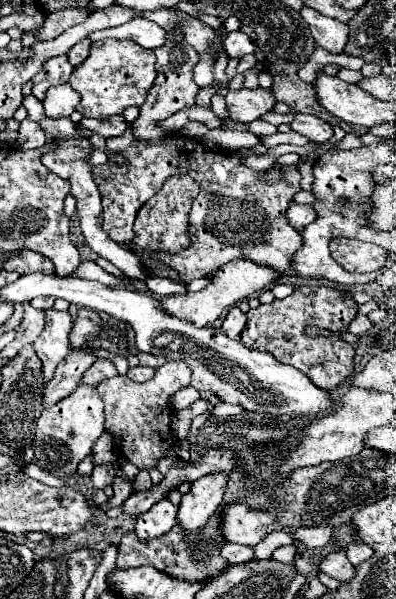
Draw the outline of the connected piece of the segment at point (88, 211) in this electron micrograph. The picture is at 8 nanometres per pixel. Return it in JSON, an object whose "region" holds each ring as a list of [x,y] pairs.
{"region":[[[73,135],[73,137],[55,137],[53,141],[57,143],[57,149],[45,153],[45,155],[41,157],[41,163],[43,163],[49,171],[57,173],[59,177],[63,177],[63,179],[67,179],[67,181],[71,183],[71,193],[73,193],[75,199],[77,199],[77,211],[79,211],[79,217],[81,217],[81,231],[83,231],[83,235],[85,235],[87,245],[89,245],[97,255],[109,259],[115,267],[119,267],[119,269],[121,269],[125,275],[129,275],[131,279],[141,279],[141,281],[145,281],[145,279],[147,279],[147,271],[143,271],[139,257],[137,257],[133,251],[123,249],[119,243],[111,241],[111,239],[107,237],[107,233],[103,231],[103,227],[101,227],[101,223],[103,223],[103,215],[101,215],[101,195],[99,195],[97,183],[95,183],[95,179],[93,179],[93,167],[91,167],[91,163],[87,163],[87,159],[89,159],[91,153],[93,153],[91,141],[89,141],[89,139],[83,139],[83,137],[79,137],[79,135]]]}

